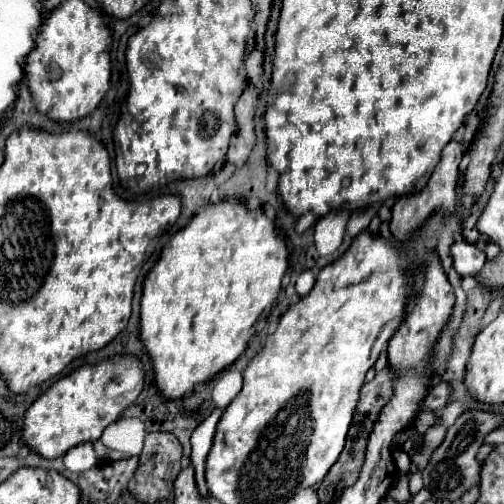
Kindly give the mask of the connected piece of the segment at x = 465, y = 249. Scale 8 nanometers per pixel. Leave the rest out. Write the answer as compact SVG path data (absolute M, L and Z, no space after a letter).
M456 241L452 245L452 259L454 269L458 271L460 277L474 277L486 263L484 251L466 241Z

